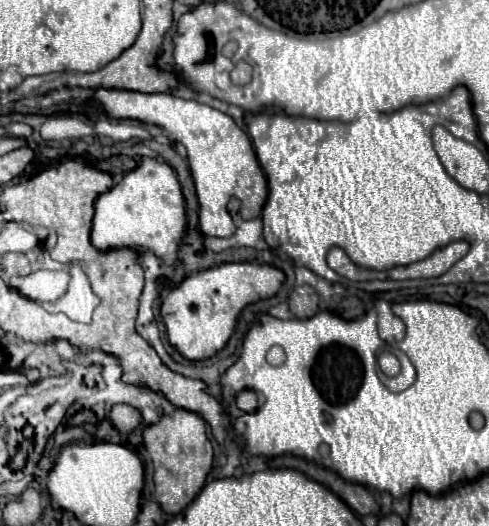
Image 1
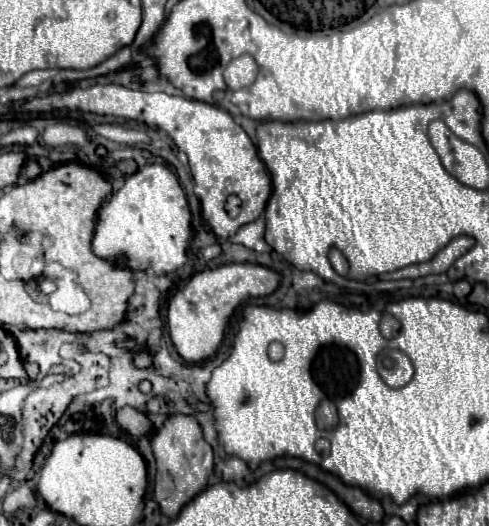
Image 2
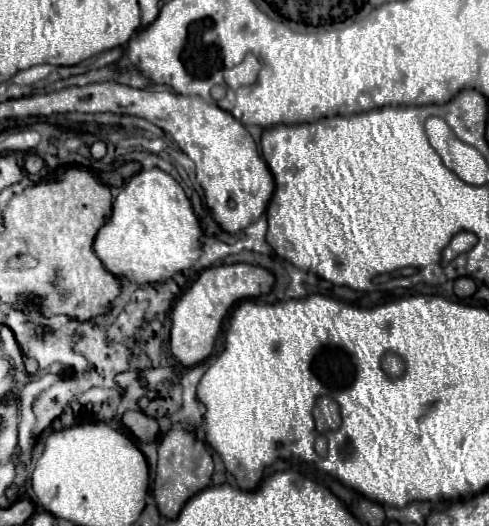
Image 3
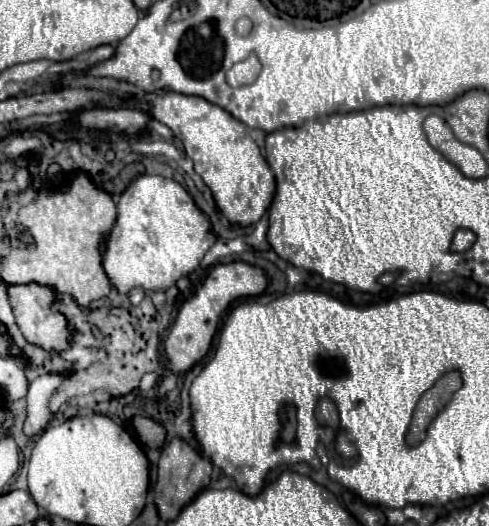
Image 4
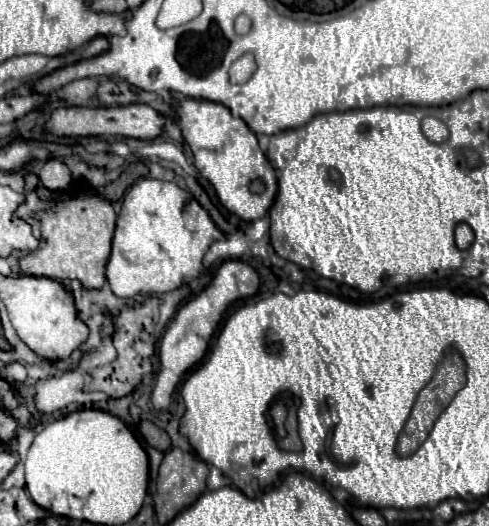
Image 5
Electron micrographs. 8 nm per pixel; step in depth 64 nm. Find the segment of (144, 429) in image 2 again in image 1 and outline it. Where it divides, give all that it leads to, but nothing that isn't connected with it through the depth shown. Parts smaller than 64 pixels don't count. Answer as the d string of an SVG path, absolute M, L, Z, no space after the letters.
M116 404L110 410L110 420L120 432L130 432L140 426L140 414L128 404Z

